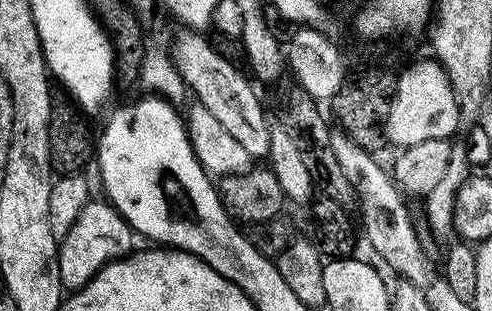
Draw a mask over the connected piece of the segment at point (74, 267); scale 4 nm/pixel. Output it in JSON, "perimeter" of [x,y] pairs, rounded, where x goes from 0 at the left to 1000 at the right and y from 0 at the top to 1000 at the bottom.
{"perimeter":[[[201,643],[179,646],[171,672],[150,704],[140,749],[120,778],[116,852],[122,862],[124,910],[132,932],[163,929],[187,897],[187,887],[209,852],[258,823],[278,797],[278,752],[260,727],[258,711],[238,685],[236,669],[217,643]]]}

